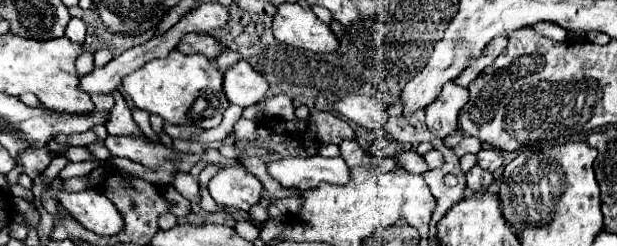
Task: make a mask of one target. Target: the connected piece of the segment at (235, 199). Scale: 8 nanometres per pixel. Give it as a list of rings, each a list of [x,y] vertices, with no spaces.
[[[241,164],[219,168],[207,186],[213,200],[227,208],[249,210],[261,200],[261,182],[253,174],[245,172]]]

